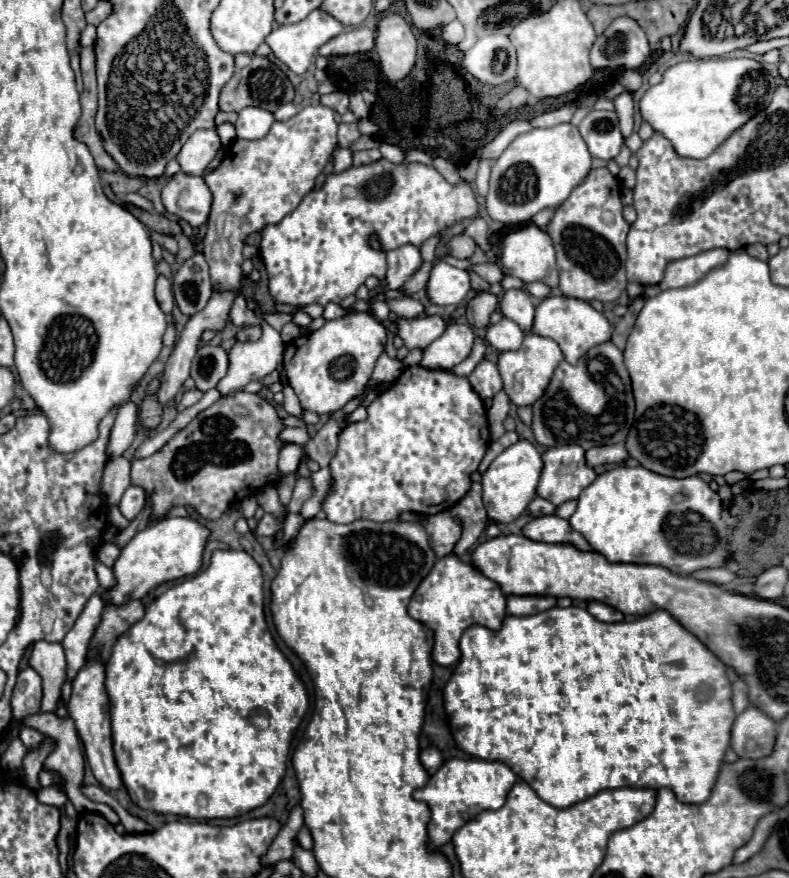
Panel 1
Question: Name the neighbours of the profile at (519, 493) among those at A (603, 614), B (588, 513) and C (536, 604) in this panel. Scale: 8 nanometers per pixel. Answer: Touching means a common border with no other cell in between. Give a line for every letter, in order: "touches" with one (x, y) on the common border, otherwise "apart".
A: apart
B: apart
C: apart

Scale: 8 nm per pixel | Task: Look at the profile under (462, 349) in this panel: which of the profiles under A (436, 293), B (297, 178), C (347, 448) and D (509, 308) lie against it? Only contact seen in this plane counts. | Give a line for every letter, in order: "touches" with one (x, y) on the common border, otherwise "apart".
A: apart
B: apart
C: touches (431, 369)
D: apart

